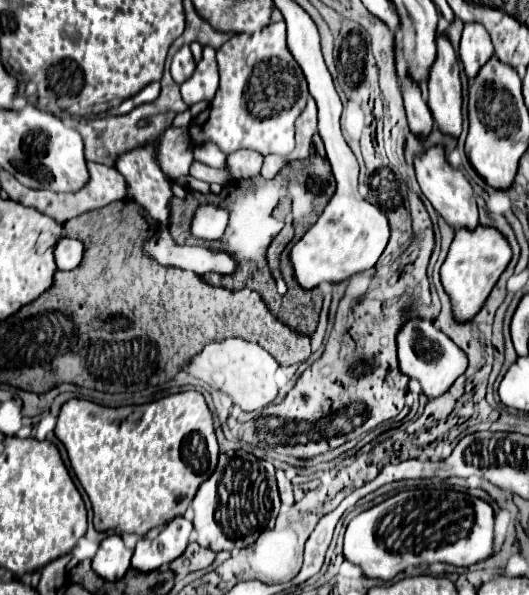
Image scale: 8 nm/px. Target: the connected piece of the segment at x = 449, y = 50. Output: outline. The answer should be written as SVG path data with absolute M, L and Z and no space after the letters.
M438 36L438 54L428 80L428 108L442 134L458 138L462 132L462 90L456 52L446 36Z

